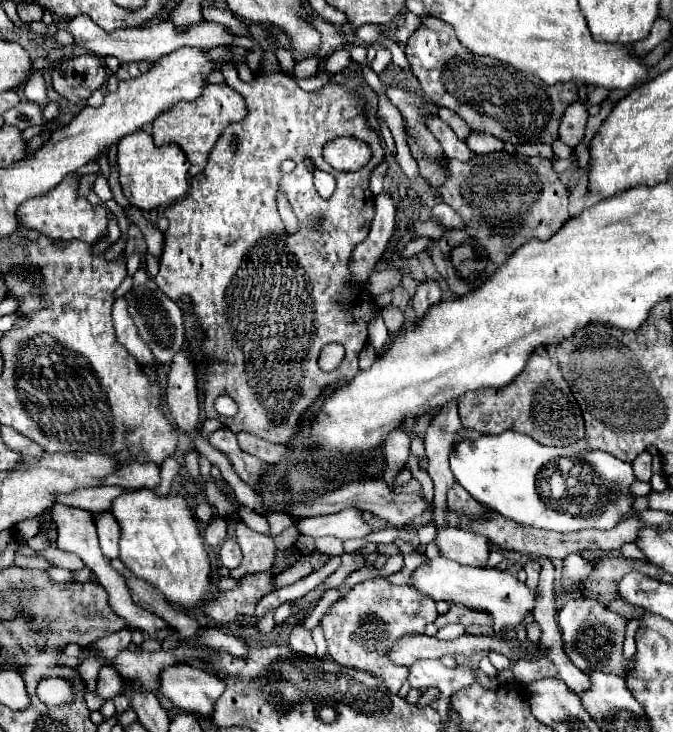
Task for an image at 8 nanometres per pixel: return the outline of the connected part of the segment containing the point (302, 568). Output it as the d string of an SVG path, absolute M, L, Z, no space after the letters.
M318 551L310 553L310 555L302 555L290 569L286 569L284 573L280 573L276 579L274 579L274 585L276 587L286 587L286 585L292 585L294 581L310 575L312 571L320 569L322 565L326 565L326 561L330 559L330 555L322 555Z

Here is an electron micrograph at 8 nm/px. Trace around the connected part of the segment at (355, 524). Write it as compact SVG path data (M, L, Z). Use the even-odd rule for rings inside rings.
M354 507L344 509L340 513L334 513L334 515L320 515L320 517L300 519L296 523L296 529L300 531L300 535L306 533L314 539L324 537L324 535L332 535L332 537L338 537L340 541L366 537L372 531L370 525L362 519L362 511L354 509Z

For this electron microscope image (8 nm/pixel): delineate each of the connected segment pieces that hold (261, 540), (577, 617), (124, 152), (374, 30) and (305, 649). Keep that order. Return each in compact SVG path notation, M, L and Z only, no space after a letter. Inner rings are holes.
M242 521L236 523L234 533L238 537L238 545L242 549L242 563L230 571L229 576L240 579L246 573L256 573L256 571L266 571L272 567L275 554L277 551L274 545L274 539L262 533L252 531L250 527L246 527Z
M580 597L570 599L558 611L558 627L562 633L562 647L570 661L586 675L592 671L606 671L614 675L628 675L634 659L626 659L622 653L622 643L626 637L626 619L608 611L602 603Z
M136 131L126 135L118 143L118 167L120 167L120 187L128 201L142 209L150 211L164 203L174 203L188 191L188 159L178 145L156 147L152 135L146 131Z
M364 25L356 30L356 35L360 41L364 41L366 45L376 43L376 37L380 35L380 25Z
M296 625L296 627L292 629L290 647L292 647L296 653L300 653L300 655L314 655L314 653L316 653L314 639L312 639L310 631L304 629L302 625Z

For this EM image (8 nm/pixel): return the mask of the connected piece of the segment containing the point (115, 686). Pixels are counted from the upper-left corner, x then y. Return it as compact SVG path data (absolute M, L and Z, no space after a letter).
M104 665L100 669L98 675L98 683L96 683L96 693L104 699L112 699L119 695L122 689L122 677L116 673L116 669L112 665Z

